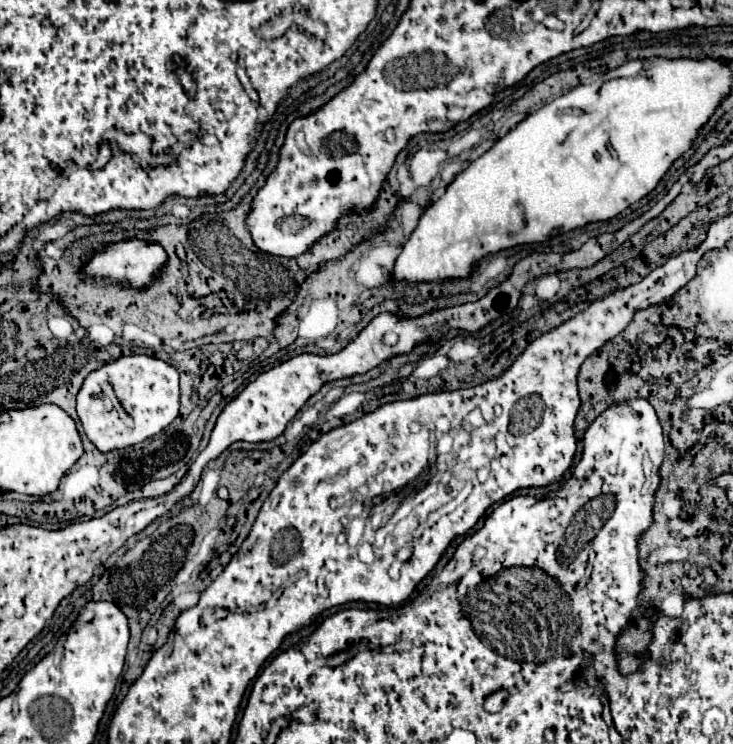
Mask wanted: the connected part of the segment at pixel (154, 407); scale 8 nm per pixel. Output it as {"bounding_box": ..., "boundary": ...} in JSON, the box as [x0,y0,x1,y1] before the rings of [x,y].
{"bounding_box":[77,356,179,452],"boundary":[[[127,356],[91,372],[77,394],[79,420],[83,424],[87,438],[97,446],[99,452],[111,452],[141,444],[143,440],[159,434],[179,414],[177,370],[159,358],[143,356],[143,382],[141,382],[141,370],[139,370],[139,378],[135,378],[135,372],[131,372],[127,380],[121,380],[121,362],[125,358]]]}

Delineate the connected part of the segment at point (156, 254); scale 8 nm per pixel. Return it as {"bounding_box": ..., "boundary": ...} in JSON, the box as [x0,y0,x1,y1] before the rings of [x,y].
{"bounding_box":[83,240,167,288],"boundary":[[[129,240],[129,242],[113,244],[109,248],[105,248],[103,252],[99,252],[91,262],[85,264],[83,272],[87,276],[103,276],[103,278],[117,280],[117,282],[133,286],[133,288],[143,288],[143,286],[151,284],[153,274],[165,262],[167,262],[167,254],[165,254],[165,250],[159,244],[145,244],[141,240]]]}

